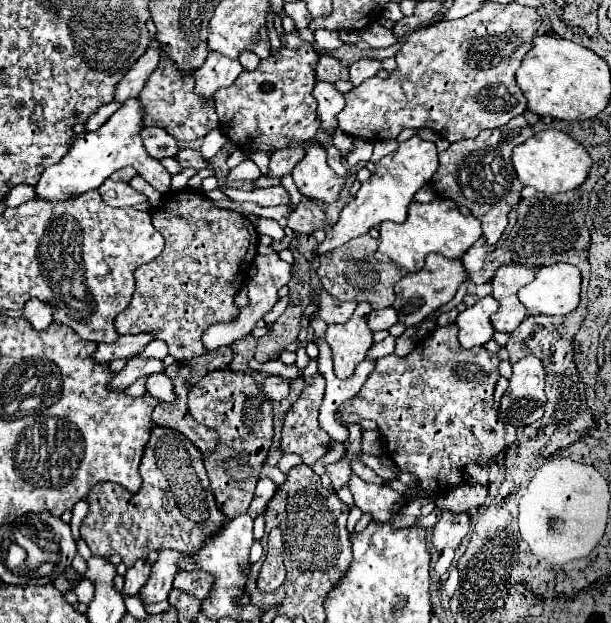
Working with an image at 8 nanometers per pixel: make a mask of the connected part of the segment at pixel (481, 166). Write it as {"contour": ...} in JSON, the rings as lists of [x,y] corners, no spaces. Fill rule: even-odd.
{"contour":[[[524,116],[512,118],[508,124],[482,130],[474,140],[460,140],[448,146],[448,150],[440,152],[440,164],[430,184],[440,198],[450,198],[458,206],[470,208],[472,216],[482,222],[484,236],[488,244],[496,244],[508,224],[508,212],[516,208],[520,202],[520,190],[524,188],[516,178],[516,172],[510,162],[512,148],[516,144],[526,142],[532,136],[530,124]]]}

